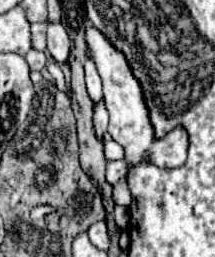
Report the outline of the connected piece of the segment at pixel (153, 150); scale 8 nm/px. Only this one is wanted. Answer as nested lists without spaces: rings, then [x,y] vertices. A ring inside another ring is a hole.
[[[92,25],[86,27],[86,41],[88,41],[88,53],[92,55],[96,69],[102,77],[102,83],[104,83],[104,101],[106,101],[106,107],[110,113],[108,131],[110,131],[112,139],[124,147],[126,163],[132,167],[134,163],[148,159],[148,161],[156,163],[158,167],[168,167],[168,169],[180,167],[186,161],[186,143],[188,143],[186,131],[174,129],[164,139],[154,139],[154,131],[150,127],[148,111],[144,107],[144,99],[142,99],[142,87],[132,77],[132,71],[130,71],[124,55],[114,51],[110,41]]]

